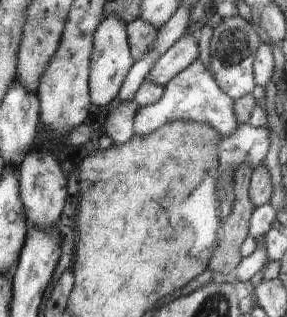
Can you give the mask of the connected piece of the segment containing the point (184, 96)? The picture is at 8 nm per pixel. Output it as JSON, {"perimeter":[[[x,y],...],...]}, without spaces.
{"perimeter":[[[195,59],[185,70],[176,74],[165,86],[161,98],[152,105],[140,107],[134,116],[134,134],[145,136],[177,119],[191,119],[210,124],[222,137],[230,137],[240,125],[234,113],[234,100],[225,94],[214,76]]]}

